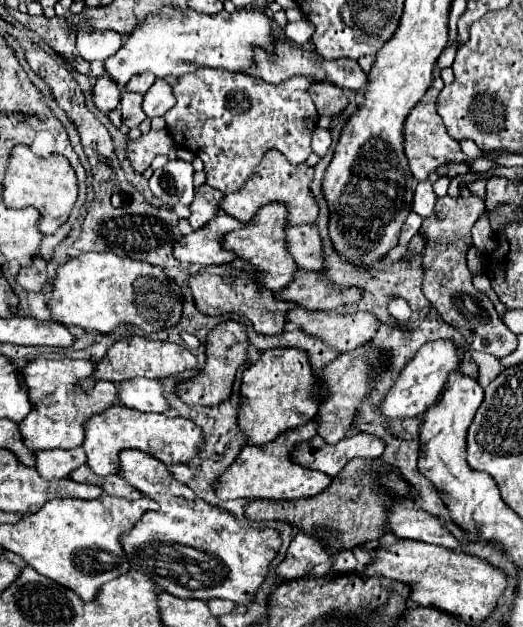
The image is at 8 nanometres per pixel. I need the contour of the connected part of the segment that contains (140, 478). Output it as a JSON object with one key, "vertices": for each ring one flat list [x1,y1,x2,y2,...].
{"vertices":[[123,449,119,473,143,497,159,503,159,509,147,511,131,533,123,533,123,551,131,559,131,569,139,565,157,587,181,599,209,601,219,597,249,605,281,547,279,533,249,525,239,527,233,515,199,499,187,485,173,479,159,459,147,453]]}

